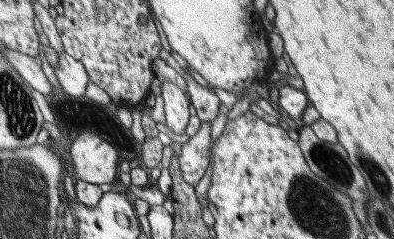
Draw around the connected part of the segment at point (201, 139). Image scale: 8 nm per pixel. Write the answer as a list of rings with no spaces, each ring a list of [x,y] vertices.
[[[203,122],[198,134],[190,136],[188,142],[182,144],[179,163],[184,180],[190,185],[198,186],[210,166],[210,140],[212,128],[210,122]]]

